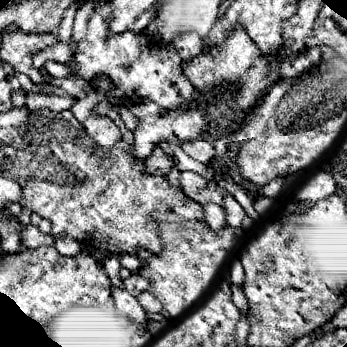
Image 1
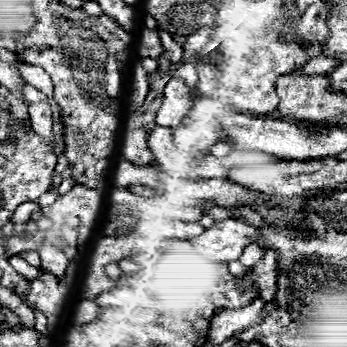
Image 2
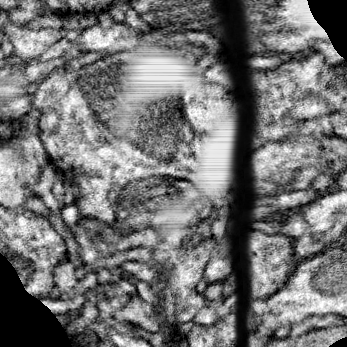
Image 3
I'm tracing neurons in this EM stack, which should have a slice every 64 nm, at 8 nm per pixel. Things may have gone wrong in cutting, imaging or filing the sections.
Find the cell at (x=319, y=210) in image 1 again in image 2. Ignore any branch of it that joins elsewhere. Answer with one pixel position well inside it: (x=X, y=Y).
(x=228, y=322)

